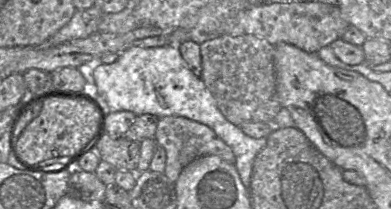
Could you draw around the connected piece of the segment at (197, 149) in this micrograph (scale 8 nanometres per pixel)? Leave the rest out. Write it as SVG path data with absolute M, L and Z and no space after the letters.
M161 117L153 138L166 151L166 165L163 173L172 182L178 179L188 164L199 157L215 155L228 163L235 163L232 149L211 128L185 117Z

